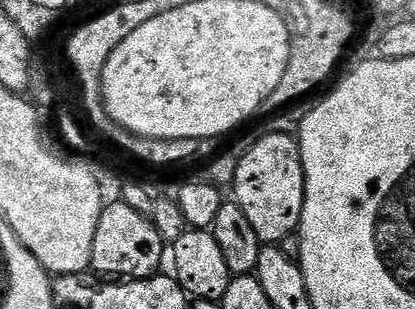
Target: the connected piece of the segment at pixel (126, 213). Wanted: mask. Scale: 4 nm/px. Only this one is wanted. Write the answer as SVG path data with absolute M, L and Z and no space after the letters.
M115 202L107 203L96 226L96 238L92 242L90 268L103 272L106 278L148 280L159 271L162 264L164 241L149 216L142 216L132 206Z

